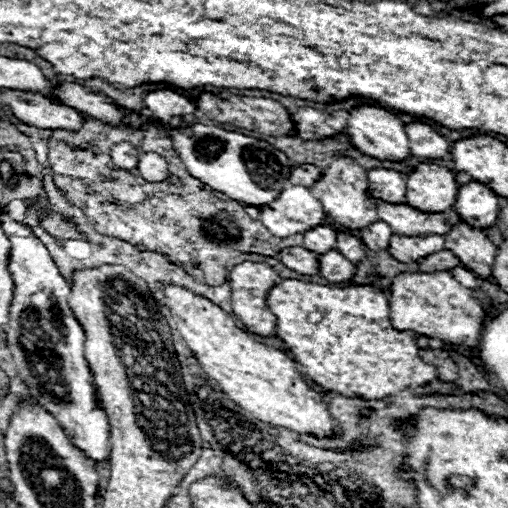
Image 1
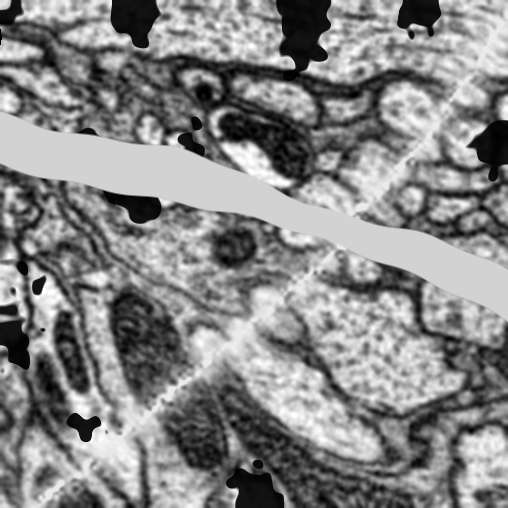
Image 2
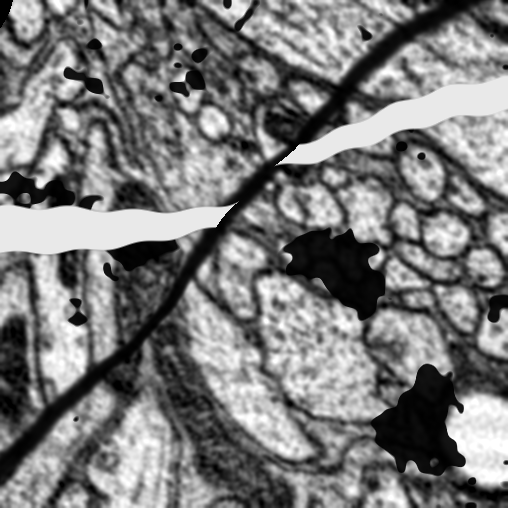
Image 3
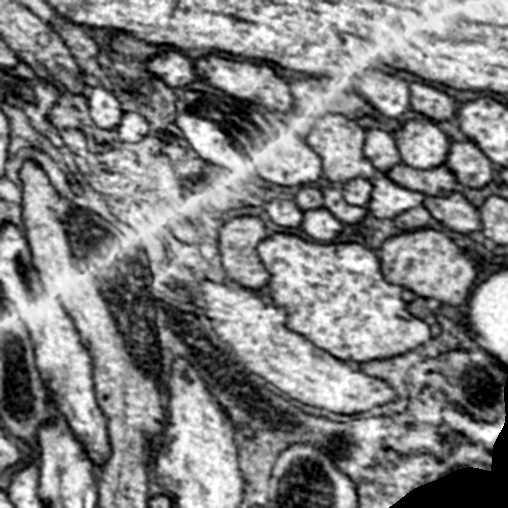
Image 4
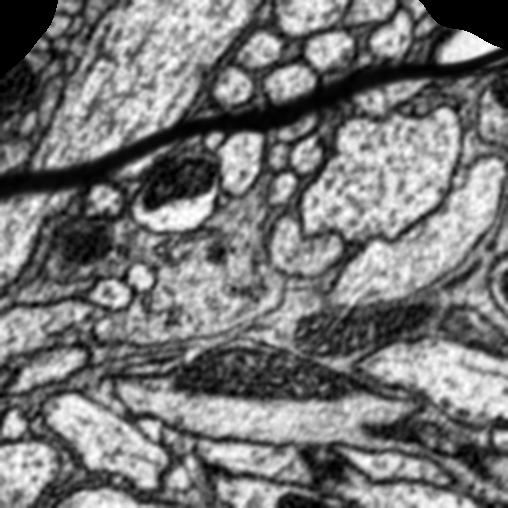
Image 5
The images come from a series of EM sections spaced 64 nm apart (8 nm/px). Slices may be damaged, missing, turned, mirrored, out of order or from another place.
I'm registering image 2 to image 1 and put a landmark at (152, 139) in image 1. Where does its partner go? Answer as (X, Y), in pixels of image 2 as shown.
(174, 114)

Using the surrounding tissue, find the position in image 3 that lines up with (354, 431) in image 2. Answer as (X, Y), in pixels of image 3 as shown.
(265, 411)

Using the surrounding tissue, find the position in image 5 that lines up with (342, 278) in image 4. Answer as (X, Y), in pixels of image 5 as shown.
(362, 162)

